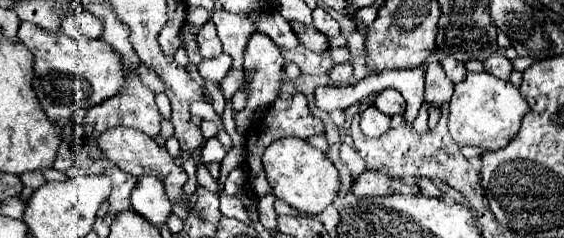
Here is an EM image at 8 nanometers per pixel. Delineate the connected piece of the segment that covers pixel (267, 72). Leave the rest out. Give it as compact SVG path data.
M255 32L247 40L245 48L245 70L253 74L251 86L247 86L247 106L245 110L233 116L237 132L245 134L251 124L251 114L261 104L271 104L281 88L281 72L283 72L283 56L279 48L271 42L271 38Z

